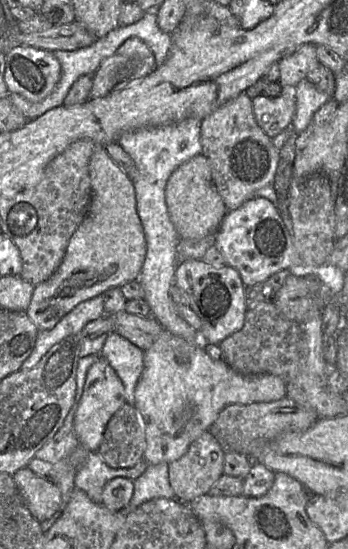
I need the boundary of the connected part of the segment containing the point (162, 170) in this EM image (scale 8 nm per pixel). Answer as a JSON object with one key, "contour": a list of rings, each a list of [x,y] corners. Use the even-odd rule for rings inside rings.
{"contour":[[[187,118],[168,125],[144,127],[122,133],[116,140],[131,156],[136,167],[132,182],[135,187],[136,207],[144,229],[147,249],[137,281],[144,291],[144,299],[151,308],[151,315],[165,330],[182,337],[191,344],[202,344],[198,331],[178,314],[169,295],[171,285],[175,284],[175,270],[179,264],[177,245],[181,239],[168,213],[165,186],[168,178],[179,165],[202,153],[201,122],[196,118]]]}

